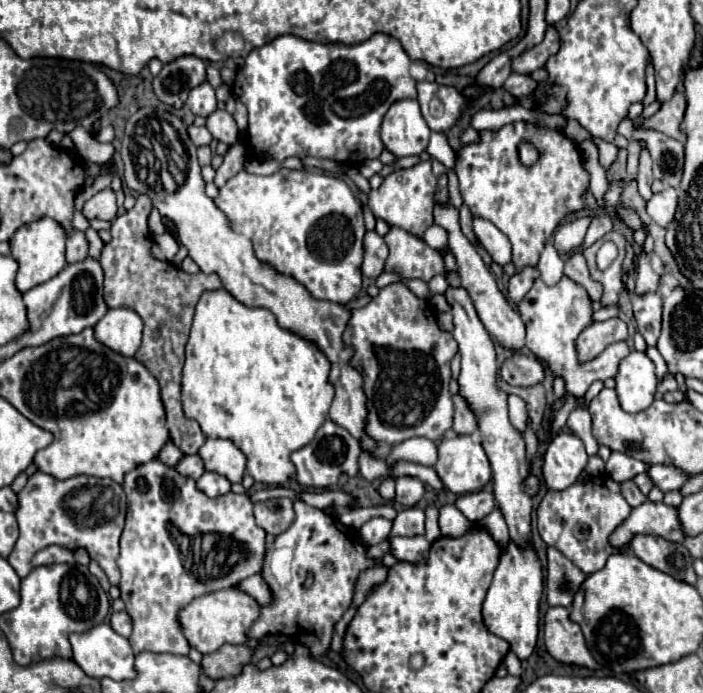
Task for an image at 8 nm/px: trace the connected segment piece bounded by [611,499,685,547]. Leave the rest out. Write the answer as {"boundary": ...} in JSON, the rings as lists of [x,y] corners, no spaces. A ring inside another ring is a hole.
{"boundary":[[[649,499],[639,507],[635,507],[629,519],[615,529],[615,533],[611,535],[611,543],[615,543],[615,547],[623,547],[631,541],[631,535],[635,533],[653,533],[669,541],[685,539],[685,531],[679,521],[677,507],[665,505],[663,501],[653,503]]]}

